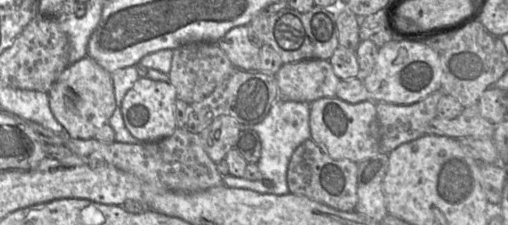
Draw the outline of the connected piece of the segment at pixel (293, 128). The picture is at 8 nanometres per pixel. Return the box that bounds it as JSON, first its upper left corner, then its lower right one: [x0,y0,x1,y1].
[222,98,311,195]

